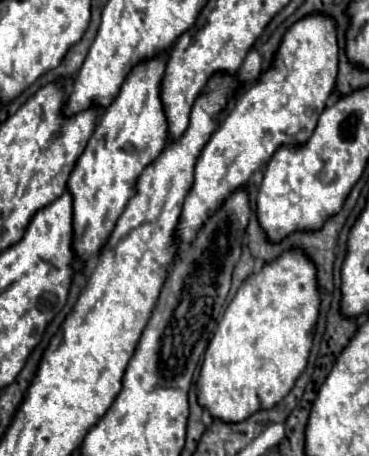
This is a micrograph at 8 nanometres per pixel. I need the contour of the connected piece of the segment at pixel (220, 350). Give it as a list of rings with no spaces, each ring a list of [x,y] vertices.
[[[284,252],[274,262],[264,264],[258,274],[252,274],[248,280],[244,280],[222,320],[218,322],[218,328],[208,344],[208,352],[204,354],[200,376],[196,380],[198,404],[208,410],[212,418],[222,422],[242,422],[258,410],[274,408],[292,390],[296,378],[308,364],[318,308],[320,298],[316,288],[316,266],[304,252]]]

